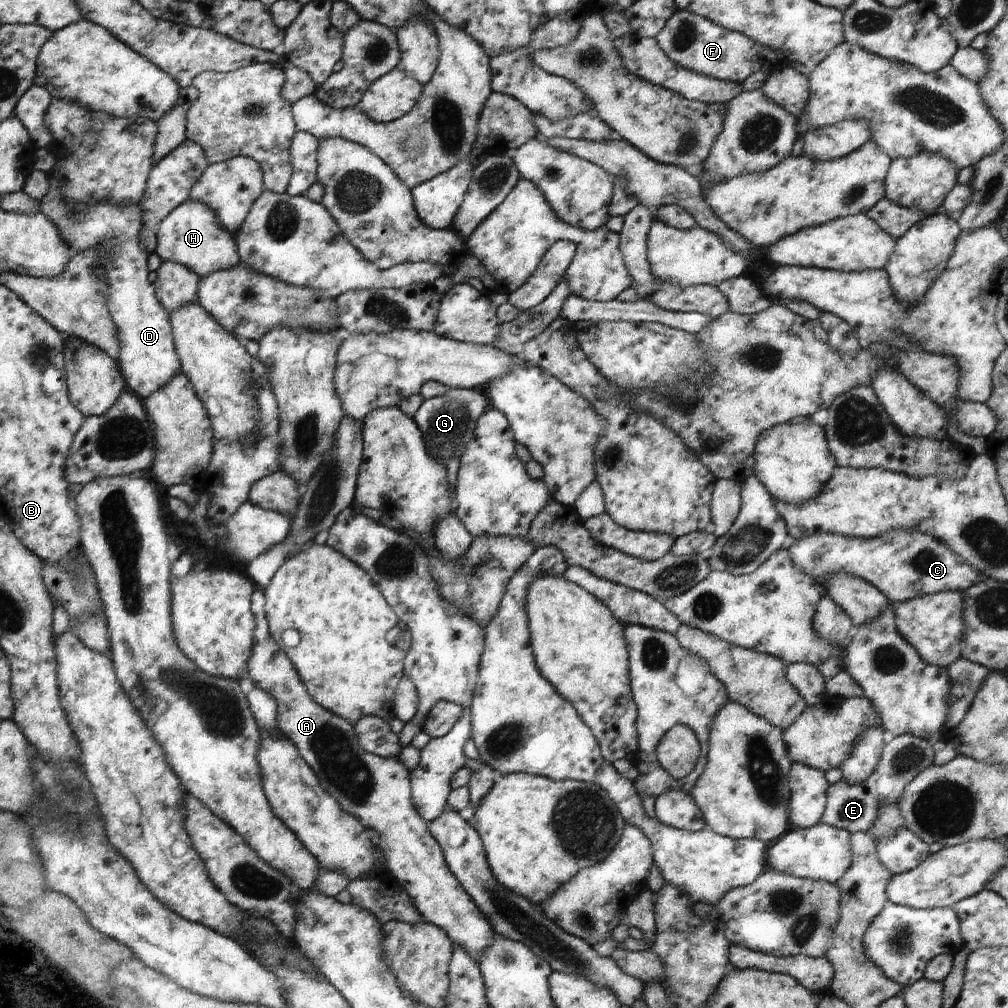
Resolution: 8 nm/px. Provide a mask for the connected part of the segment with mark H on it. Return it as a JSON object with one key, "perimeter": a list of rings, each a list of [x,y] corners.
{"perimeter":[[[188,198],[159,222],[155,236],[155,254],[161,262],[175,262],[193,272],[197,278],[205,277],[211,272],[239,268],[240,263],[232,234],[223,230],[215,220],[215,214],[209,212],[205,204],[199,204]]]}

